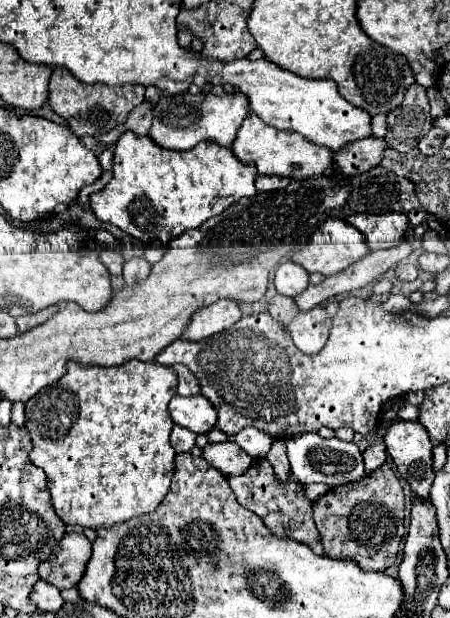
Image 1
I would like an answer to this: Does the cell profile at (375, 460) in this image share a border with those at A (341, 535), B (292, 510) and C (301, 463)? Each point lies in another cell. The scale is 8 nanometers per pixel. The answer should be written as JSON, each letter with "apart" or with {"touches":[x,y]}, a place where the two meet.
{"A":{"touches":[377,468]},"B":"apart","C":{"touches":[364,463]}}

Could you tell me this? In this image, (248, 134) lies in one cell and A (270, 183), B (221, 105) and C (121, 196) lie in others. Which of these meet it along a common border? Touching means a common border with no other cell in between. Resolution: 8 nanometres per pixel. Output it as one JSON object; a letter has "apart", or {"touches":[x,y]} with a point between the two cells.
{"A":{"touches":[275,174]},"B":{"touches":[238,128]},"C":{"touches":[244,162]}}

